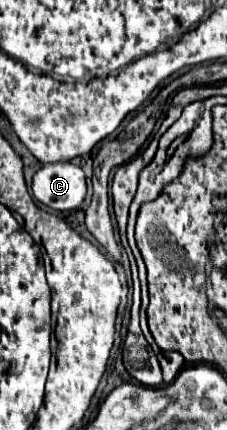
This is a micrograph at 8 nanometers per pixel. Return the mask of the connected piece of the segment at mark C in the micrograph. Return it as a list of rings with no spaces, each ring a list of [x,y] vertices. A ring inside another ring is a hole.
[[[47,163],[33,177],[33,195],[55,211],[77,209],[85,199],[85,175],[75,163]]]

